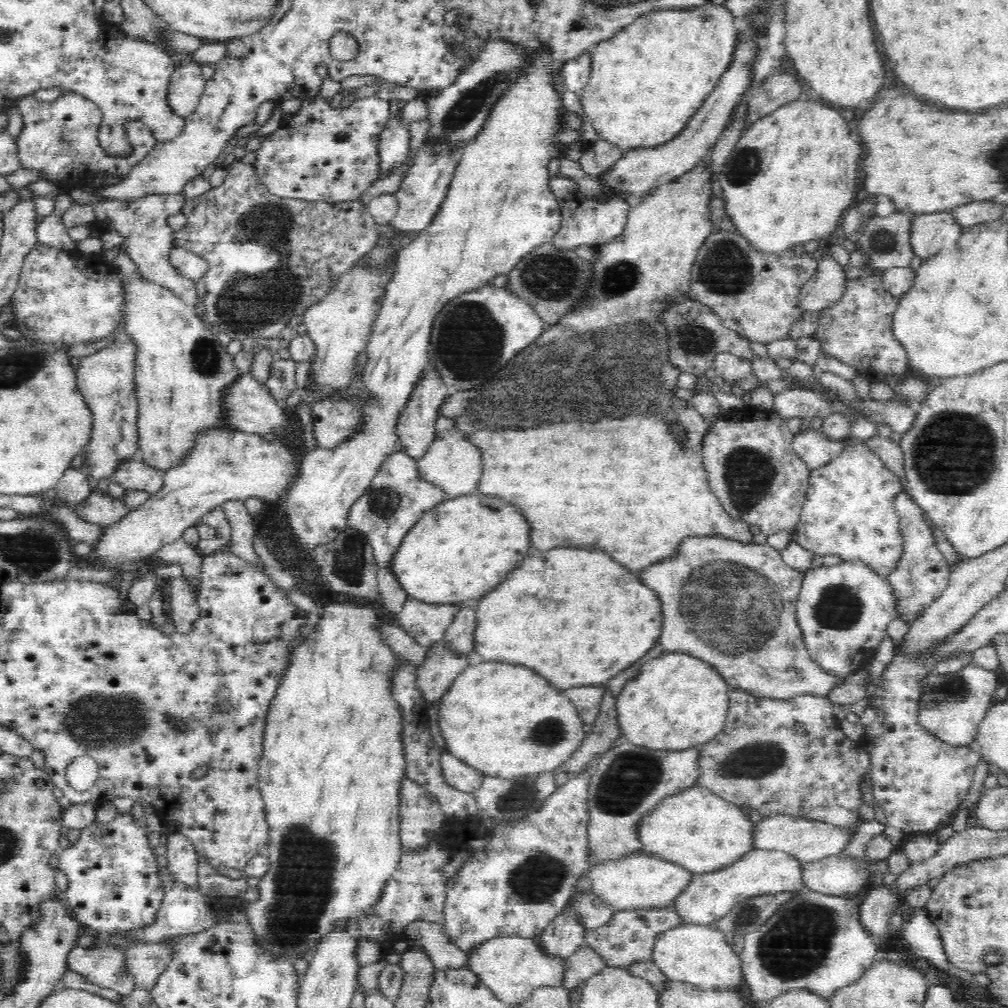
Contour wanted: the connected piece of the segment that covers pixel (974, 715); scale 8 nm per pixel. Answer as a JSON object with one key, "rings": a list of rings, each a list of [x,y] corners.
{"rings":[[[971,662],[964,665],[958,672],[954,674],[942,674],[938,676],[935,672],[924,678],[924,694],[920,696],[920,725],[925,727],[929,734],[934,734],[937,740],[946,742],[951,746],[969,746],[974,742],[976,737],[976,728],[980,724],[981,719],[986,715],[986,711],[990,708],[992,695],[1000,682],[995,671],[984,670]]]}

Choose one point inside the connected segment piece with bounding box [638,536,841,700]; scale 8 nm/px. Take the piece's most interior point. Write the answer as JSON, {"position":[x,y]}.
{"position":[732,604]}

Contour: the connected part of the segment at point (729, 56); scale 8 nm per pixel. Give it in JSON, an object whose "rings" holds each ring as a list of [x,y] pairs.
{"rings":[[[702,5],[688,10],[642,14],[613,38],[593,47],[589,51],[591,73],[579,97],[587,120],[597,132],[597,140],[609,142],[625,154],[634,149],[660,146],[676,138],[730,68],[739,38],[738,24],[728,7]]]}

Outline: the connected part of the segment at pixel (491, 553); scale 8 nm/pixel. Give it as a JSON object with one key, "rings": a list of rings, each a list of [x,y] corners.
{"rings":[[[480,491],[440,504],[420,517],[394,554],[392,569],[409,598],[430,604],[473,604],[506,578],[530,550],[530,524],[518,506]]]}

